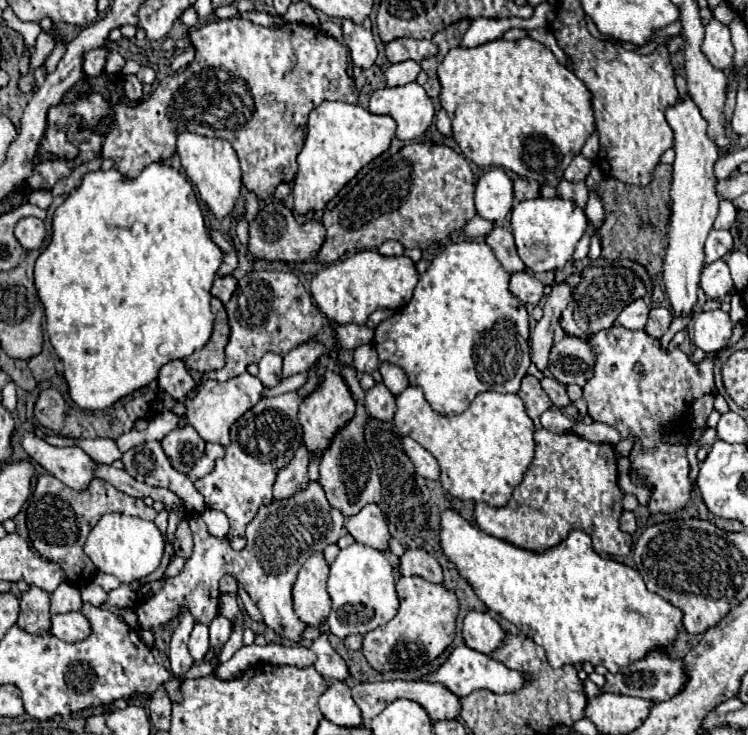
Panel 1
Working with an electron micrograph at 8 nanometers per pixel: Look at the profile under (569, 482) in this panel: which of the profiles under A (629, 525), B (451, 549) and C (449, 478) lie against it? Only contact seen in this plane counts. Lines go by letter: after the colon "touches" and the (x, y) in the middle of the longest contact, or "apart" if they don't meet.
A: touches (620, 528)
B: touches (548, 548)
C: touches (518, 484)

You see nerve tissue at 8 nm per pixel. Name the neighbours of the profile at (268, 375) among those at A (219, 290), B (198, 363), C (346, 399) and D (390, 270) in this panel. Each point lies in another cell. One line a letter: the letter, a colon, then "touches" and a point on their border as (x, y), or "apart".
A: apart
B: apart
C: apart
D: apart

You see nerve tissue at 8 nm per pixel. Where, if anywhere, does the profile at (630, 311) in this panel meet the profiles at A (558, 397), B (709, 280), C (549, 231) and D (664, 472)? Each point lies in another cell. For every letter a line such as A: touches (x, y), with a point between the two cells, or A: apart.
A: apart
B: apart
C: apart
D: touches (629, 328)

